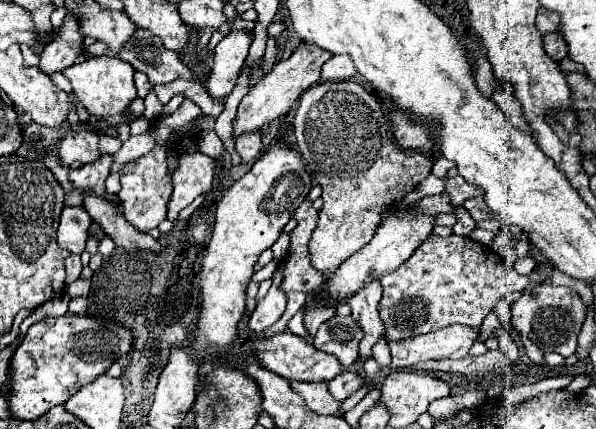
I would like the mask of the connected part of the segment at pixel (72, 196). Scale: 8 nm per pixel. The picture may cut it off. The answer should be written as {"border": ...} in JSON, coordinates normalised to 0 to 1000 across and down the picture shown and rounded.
{"border":[[[169,361],[163,375],[143,380],[133,394],[116,389],[116,427],[122,431],[122,441],[109,459],[109,478],[112,483],[139,478],[146,450],[159,450],[163,459],[180,464],[186,473],[203,473],[196,455],[176,445],[176,417],[186,403],[186,385],[190,385],[190,361]]]}

